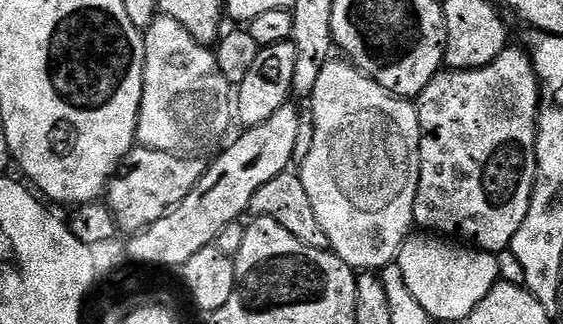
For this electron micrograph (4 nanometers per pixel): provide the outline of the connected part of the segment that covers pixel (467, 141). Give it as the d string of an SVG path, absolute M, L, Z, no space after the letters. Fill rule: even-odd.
M508 47L493 63L480 69L441 71L417 98L421 147L419 182L413 203L415 225L496 255L510 250L511 240L521 223L525 223L537 175L541 86L526 48L518 48Z

